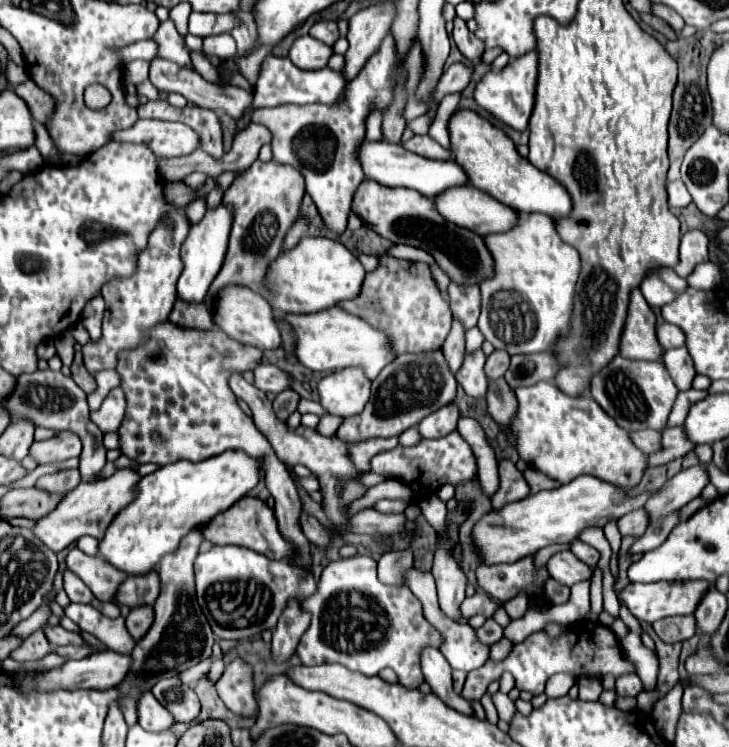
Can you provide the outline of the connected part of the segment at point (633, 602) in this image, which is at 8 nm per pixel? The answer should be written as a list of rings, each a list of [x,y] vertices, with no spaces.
[[[658,581],[658,583],[628,583],[622,591],[618,591],[618,601],[638,619],[646,623],[654,623],[672,615],[688,615],[700,603],[700,595],[710,587],[710,583],[702,581]]]

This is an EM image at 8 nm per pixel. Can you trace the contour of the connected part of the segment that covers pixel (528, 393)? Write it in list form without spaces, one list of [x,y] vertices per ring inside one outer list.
[[[540,381],[530,387],[516,387],[514,389],[518,399],[518,411],[512,419],[512,435],[516,437],[516,449],[520,457],[534,469],[540,469],[544,475],[558,479],[560,483],[568,483],[578,475],[594,475],[598,479],[616,483],[618,487],[634,487],[642,479],[642,473],[646,469],[646,455],[628,439],[628,433],[614,423],[610,415],[604,413],[604,409],[598,407],[598,403],[590,397],[578,395],[566,395],[560,391],[558,385],[550,381]]]

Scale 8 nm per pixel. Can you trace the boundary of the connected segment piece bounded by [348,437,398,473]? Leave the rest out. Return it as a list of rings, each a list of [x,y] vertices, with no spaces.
[[[398,437],[392,439],[368,439],[368,443],[356,443],[356,445],[348,445],[352,461],[356,463],[356,467],[360,467],[360,471],[368,471],[368,463],[370,459],[386,449],[394,449],[398,445]]]

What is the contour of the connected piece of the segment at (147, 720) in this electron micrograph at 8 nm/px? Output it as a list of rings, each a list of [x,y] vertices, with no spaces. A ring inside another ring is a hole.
[[[144,691],[136,703],[138,725],[146,731],[164,731],[174,725],[172,715],[156,701],[150,691]]]

